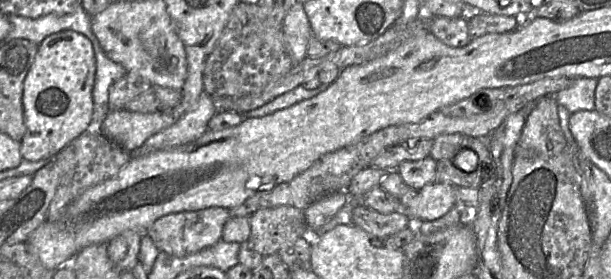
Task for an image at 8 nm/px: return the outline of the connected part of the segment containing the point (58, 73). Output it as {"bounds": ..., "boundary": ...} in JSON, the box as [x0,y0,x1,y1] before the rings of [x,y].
{"bounds":[21,30,96,162],"boundary":[[[63,30],[47,36],[39,45],[23,86],[22,104],[26,132],[21,140],[22,159],[36,162],[49,160],[90,124],[94,113],[92,90],[95,82],[96,59],[91,41],[81,33]]]}

